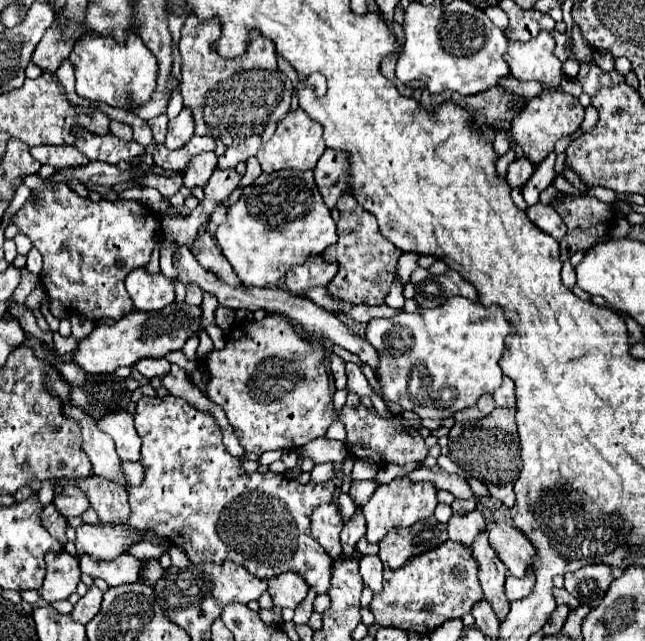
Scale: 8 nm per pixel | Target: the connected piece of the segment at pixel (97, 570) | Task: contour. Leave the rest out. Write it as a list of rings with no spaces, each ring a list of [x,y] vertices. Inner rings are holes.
[[[123,553],[121,557],[113,561],[107,561],[107,563],[103,561],[101,565],[93,565],[89,557],[81,555],[79,565],[81,565],[81,573],[87,573],[91,577],[101,577],[109,587],[117,587],[125,583],[139,583],[143,577],[143,561],[127,553]]]

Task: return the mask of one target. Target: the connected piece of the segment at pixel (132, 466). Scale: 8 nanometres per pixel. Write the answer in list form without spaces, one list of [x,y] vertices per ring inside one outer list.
[[[123,461],[121,463],[121,469],[123,469],[123,475],[125,475],[125,481],[129,485],[139,485],[143,481],[143,469],[139,463],[131,463],[131,461]]]

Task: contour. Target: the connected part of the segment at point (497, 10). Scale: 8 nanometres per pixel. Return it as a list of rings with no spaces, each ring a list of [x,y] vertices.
[[[491,7],[491,9],[487,9],[485,11],[487,13],[487,17],[501,29],[501,31],[505,31],[507,29],[507,25],[509,25],[509,21],[507,21],[507,15],[501,11],[501,7]]]

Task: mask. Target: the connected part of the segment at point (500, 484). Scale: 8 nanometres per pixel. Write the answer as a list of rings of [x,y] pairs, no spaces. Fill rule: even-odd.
[[[495,407],[487,417],[455,423],[449,433],[449,459],[461,465],[469,475],[479,479],[495,499],[503,505],[513,507],[515,493],[513,483],[521,471],[521,441],[515,425],[515,409]]]

